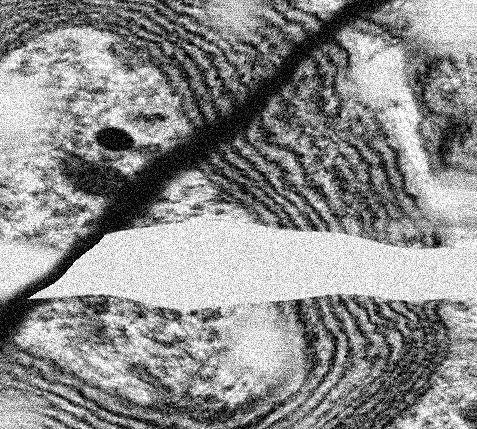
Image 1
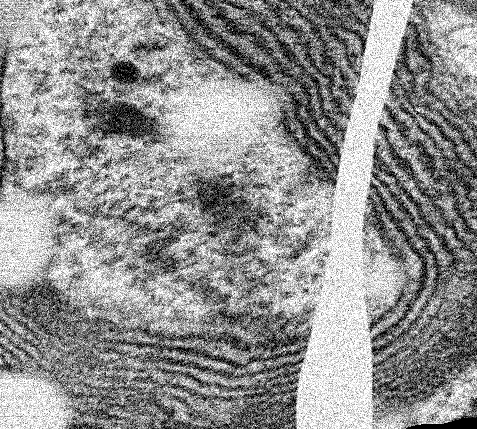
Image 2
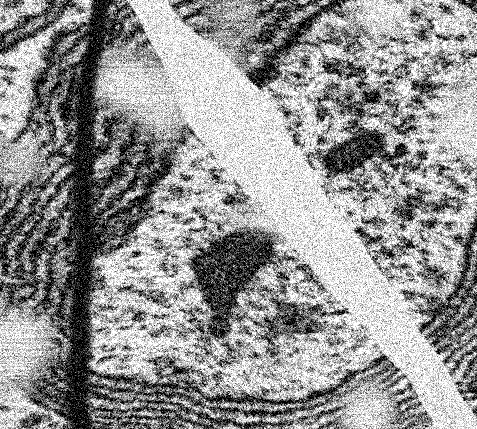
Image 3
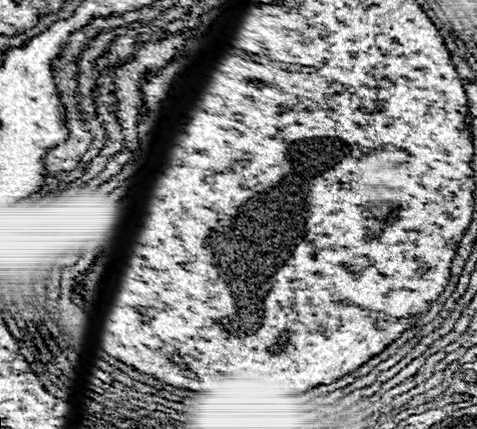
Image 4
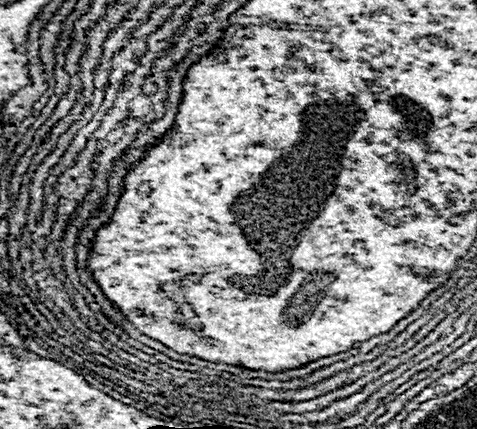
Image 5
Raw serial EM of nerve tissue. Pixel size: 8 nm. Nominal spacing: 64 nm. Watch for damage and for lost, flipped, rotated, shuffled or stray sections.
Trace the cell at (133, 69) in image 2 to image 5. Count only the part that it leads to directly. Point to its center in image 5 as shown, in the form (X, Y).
(319, 184)

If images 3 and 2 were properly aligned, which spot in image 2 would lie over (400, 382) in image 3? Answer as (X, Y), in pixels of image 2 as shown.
(54, 353)

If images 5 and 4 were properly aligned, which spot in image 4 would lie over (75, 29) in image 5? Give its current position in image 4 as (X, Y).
(99, 70)

